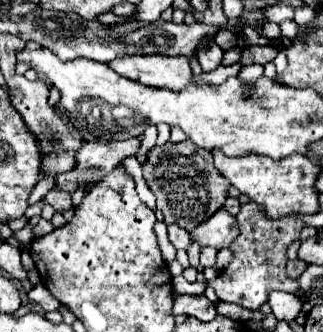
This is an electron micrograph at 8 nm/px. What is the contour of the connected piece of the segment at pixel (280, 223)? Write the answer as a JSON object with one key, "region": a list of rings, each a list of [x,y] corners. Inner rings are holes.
{"region":[[[253,201],[241,207],[237,223],[241,233],[235,239],[235,243],[231,243],[233,261],[219,273],[215,281],[209,281],[209,287],[215,289],[217,297],[225,303],[235,303],[245,309],[259,309],[267,301],[271,291],[287,291],[303,297],[305,293],[297,287],[297,281],[289,279],[285,273],[285,253],[287,247],[299,239],[299,233],[305,223],[301,219],[295,219],[293,215],[271,219],[265,215],[265,209]]]}

